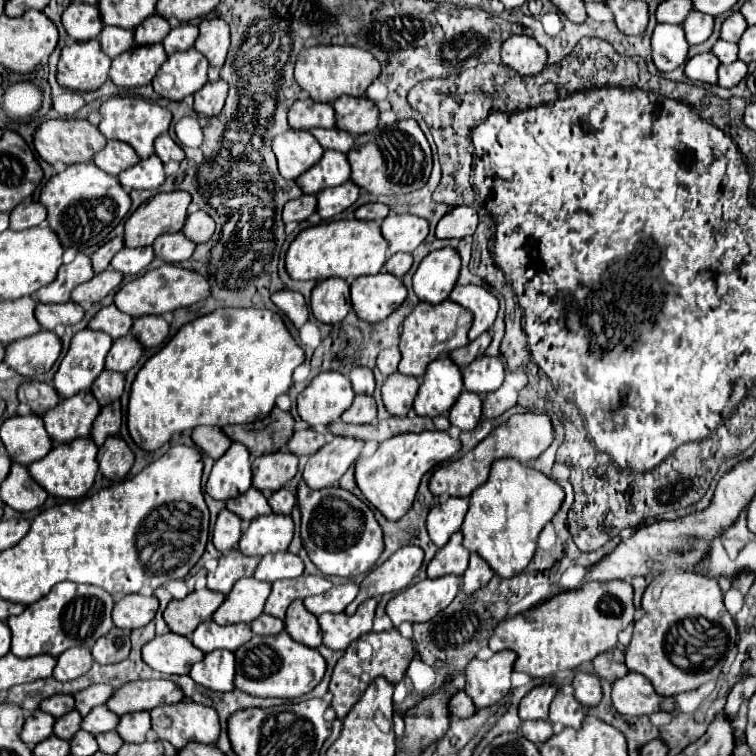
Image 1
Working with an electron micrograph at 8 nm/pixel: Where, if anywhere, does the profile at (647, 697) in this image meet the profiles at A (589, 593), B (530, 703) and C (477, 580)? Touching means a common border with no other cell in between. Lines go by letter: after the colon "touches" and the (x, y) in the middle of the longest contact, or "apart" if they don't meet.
A: apart
B: apart
C: apart

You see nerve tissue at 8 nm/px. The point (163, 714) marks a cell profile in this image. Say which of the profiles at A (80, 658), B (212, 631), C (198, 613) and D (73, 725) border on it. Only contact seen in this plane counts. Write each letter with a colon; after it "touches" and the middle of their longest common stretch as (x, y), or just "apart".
A: apart
B: apart
C: apart
D: apart

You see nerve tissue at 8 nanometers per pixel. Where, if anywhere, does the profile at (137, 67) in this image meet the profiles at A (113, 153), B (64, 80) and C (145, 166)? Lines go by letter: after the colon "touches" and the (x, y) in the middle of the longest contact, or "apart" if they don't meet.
A: apart
B: touches (109, 67)
C: apart

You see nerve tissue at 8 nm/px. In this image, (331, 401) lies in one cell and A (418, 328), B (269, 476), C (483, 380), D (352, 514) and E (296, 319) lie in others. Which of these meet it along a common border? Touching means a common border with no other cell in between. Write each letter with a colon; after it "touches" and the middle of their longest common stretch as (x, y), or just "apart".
A: apart
B: apart
C: apart
D: apart
E: apart

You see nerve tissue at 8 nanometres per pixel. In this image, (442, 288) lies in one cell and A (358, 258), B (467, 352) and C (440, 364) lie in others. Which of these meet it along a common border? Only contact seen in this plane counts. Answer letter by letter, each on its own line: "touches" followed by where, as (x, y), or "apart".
A: apart
B: apart
C: apart

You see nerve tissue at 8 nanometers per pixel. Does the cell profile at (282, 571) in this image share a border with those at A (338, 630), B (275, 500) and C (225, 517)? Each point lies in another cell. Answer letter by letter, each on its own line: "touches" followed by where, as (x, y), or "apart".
A: apart
B: apart
C: apart

